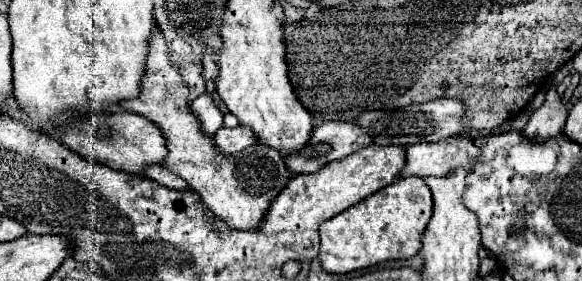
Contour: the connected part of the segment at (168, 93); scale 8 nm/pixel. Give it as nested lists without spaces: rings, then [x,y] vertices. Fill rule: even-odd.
[[[156,29],[150,39],[150,55],[146,59],[146,75],[142,83],[140,97],[126,101],[122,107],[152,119],[152,123],[162,127],[170,151],[164,167],[182,177],[202,197],[204,205],[208,205],[208,209],[212,209],[212,213],[228,227],[236,231],[258,231],[270,209],[270,203],[292,177],[292,173],[286,169],[284,157],[278,151],[268,151],[268,147],[256,145],[250,145],[232,157],[224,157],[212,147],[212,139],[200,133],[198,119],[190,111],[188,87],[168,59],[168,49],[160,29]]]

